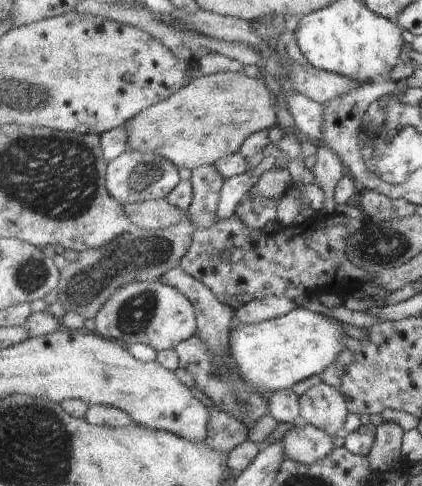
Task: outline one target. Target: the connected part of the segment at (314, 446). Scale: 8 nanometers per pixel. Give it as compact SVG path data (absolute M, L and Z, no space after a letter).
M299 422L283 437L288 459L311 467L335 450L335 436L321 428Z

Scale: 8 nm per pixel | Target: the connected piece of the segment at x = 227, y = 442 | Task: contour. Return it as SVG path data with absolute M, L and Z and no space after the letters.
M211 405L209 408L212 414L206 438L207 446L227 456L235 448L248 442L250 428L243 421L239 421L225 411L215 410Z

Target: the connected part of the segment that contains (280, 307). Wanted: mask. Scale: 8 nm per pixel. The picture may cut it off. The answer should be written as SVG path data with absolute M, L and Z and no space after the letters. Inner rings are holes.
M268 297L267 299L253 299L235 310L232 328L239 323L261 323L267 320L286 316L289 312L296 310L297 304L289 297Z

